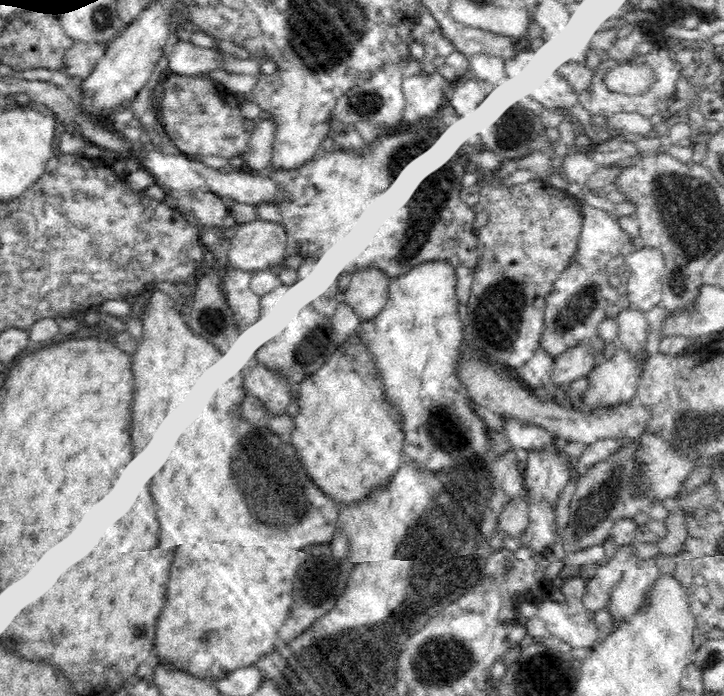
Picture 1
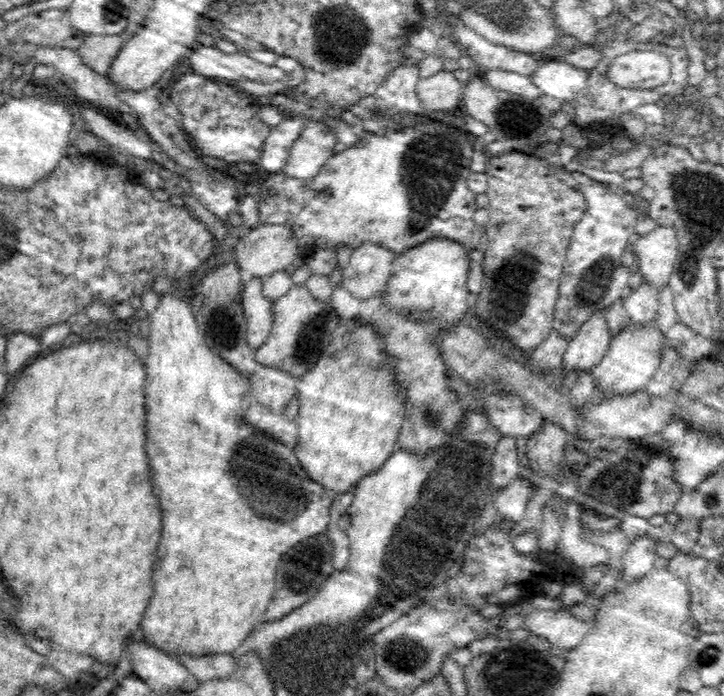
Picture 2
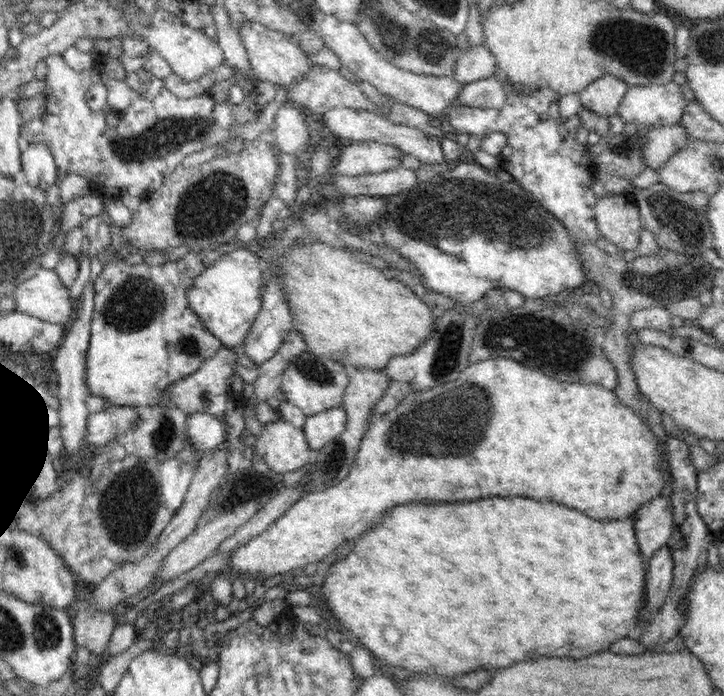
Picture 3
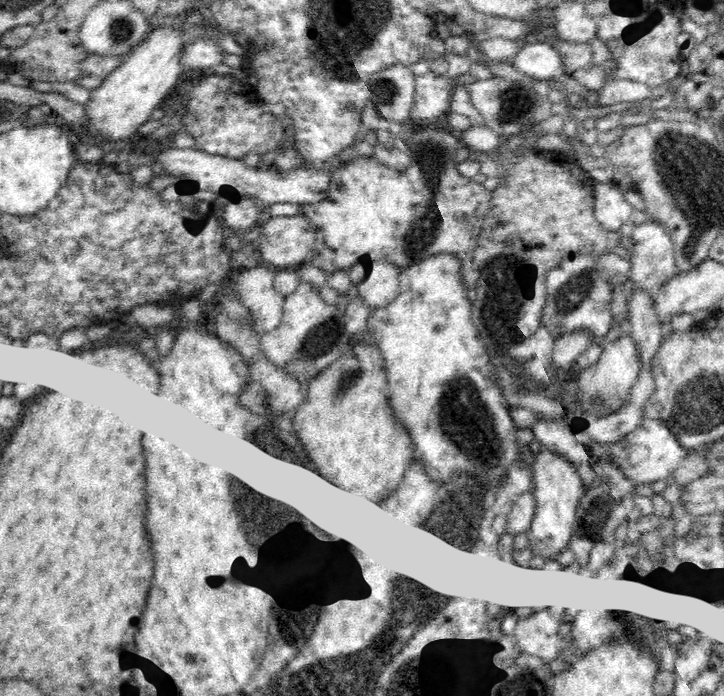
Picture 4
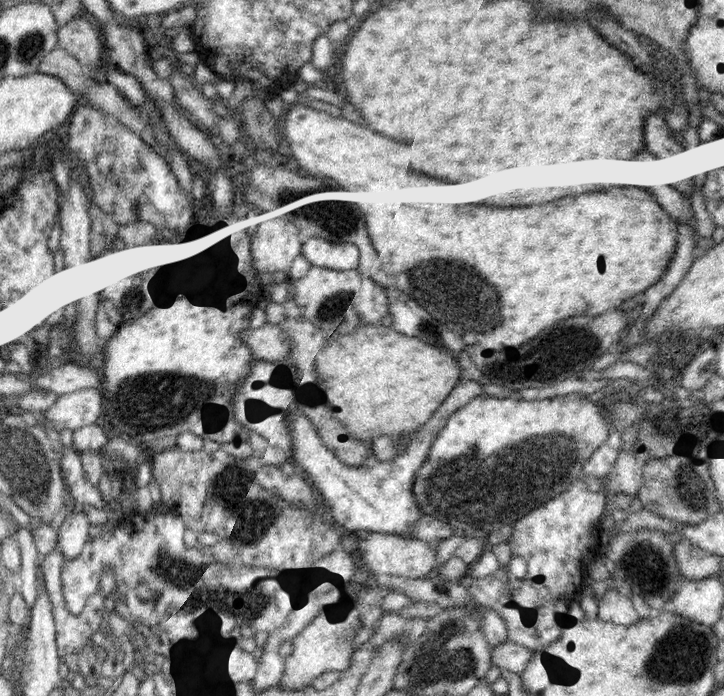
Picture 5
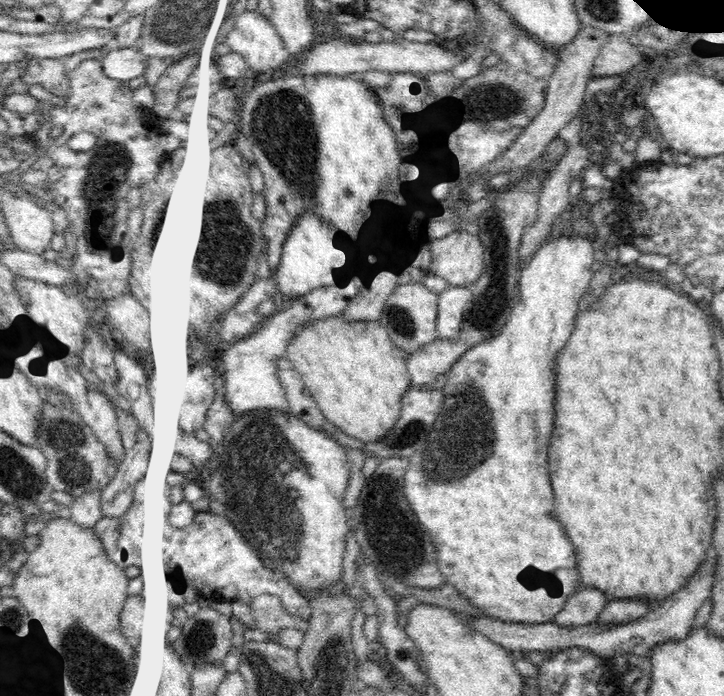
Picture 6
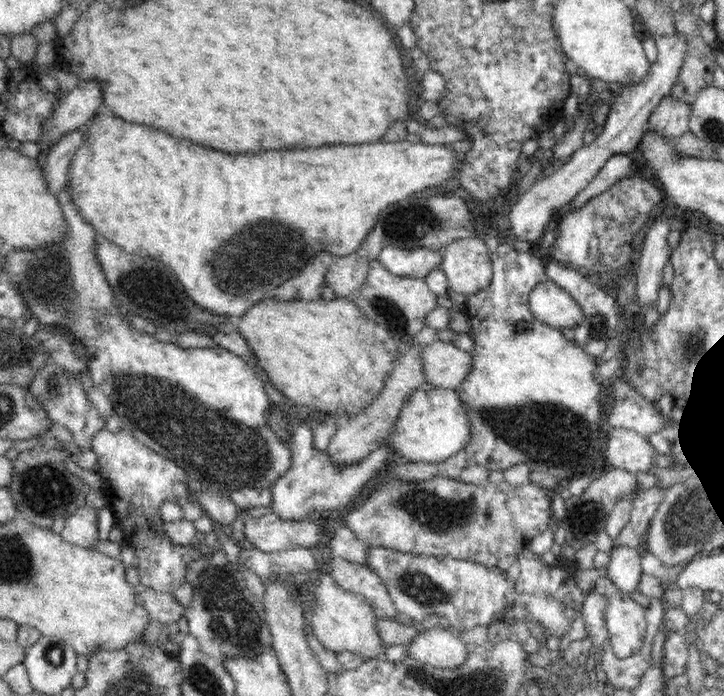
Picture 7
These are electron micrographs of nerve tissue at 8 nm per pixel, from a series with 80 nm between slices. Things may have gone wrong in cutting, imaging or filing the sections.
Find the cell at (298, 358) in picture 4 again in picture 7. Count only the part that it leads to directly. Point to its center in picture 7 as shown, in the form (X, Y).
(400, 304)

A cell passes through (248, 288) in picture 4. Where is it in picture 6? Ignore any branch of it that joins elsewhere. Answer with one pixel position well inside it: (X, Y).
(450, 302)

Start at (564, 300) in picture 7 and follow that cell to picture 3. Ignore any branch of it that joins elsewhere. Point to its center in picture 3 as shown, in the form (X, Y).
(207, 432)

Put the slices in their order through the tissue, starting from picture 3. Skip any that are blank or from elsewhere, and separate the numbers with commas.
3, 6, 5, 7, 2, 1, 4

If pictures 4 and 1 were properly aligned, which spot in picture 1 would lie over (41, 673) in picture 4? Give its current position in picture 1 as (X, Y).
(57, 667)

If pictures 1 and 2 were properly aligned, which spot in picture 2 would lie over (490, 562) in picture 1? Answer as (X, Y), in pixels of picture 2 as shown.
(456, 559)

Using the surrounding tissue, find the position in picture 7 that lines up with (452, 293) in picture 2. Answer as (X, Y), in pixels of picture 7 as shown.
(402, 441)

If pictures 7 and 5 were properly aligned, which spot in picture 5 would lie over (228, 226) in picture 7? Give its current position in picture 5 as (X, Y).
(503, 273)

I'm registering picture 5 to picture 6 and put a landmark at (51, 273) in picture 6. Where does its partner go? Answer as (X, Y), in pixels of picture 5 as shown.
(267, 659)

